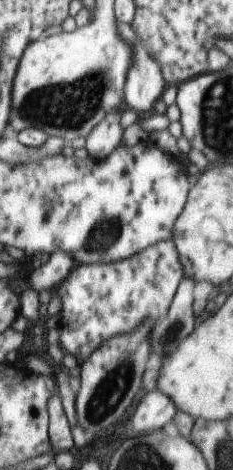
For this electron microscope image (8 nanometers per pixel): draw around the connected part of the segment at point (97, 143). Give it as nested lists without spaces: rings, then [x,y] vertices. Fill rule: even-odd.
[[[123,109],[111,113],[107,111],[107,117],[90,133],[85,146],[90,156],[95,159],[107,159],[122,145],[126,129],[121,127],[120,112],[123,112]]]

